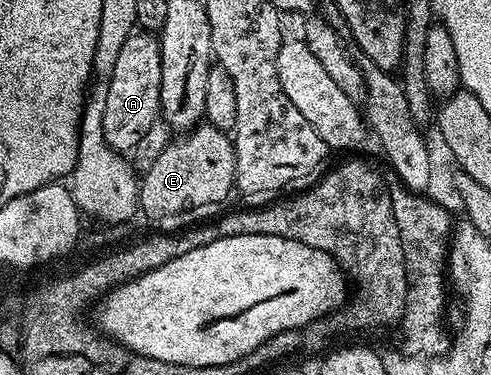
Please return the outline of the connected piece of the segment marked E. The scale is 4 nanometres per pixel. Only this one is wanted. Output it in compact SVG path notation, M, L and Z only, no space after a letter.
M201 123L198 127L185 134L179 135L177 138L171 139L167 147L161 151L160 156L156 159L156 162L152 163L152 166L141 173L140 187L138 190L138 207L141 215L146 215L146 220L151 224L151 229L159 232L168 232L171 234L177 233L177 228L189 229L193 225L201 225L203 222L209 221L211 218L217 217L219 213L223 211L222 203L229 198L230 192L235 191L234 175L236 174L236 154L234 153L233 139L227 133L221 132L219 128L214 128L208 123Z

